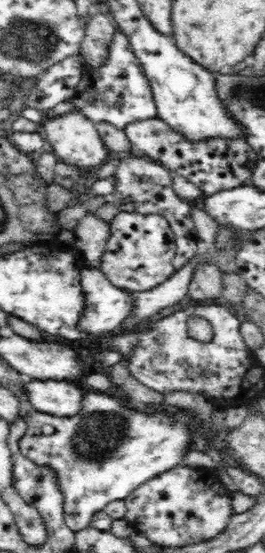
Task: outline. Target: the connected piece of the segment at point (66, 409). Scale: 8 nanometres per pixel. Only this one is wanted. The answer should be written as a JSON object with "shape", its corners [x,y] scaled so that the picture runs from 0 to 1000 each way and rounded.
{"shape":[[[102,685],[83,694],[98,725],[136,743],[264,758],[294,749],[317,709],[242,687]]]}

